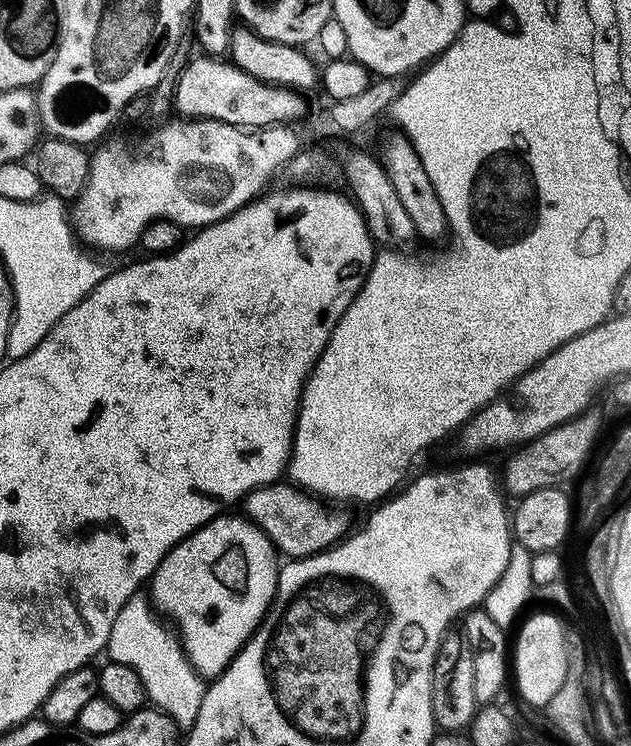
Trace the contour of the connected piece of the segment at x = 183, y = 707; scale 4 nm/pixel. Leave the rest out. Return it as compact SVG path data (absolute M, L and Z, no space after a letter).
M147 595L130 597L126 606L118 610L118 618L114 618L114 630L110 630L106 656L108 660L130 666L130 670L142 678L145 697L170 717L177 728L187 730L194 726L198 710L202 710L205 681L188 661L184 647L180 645L179 635L165 623Z

